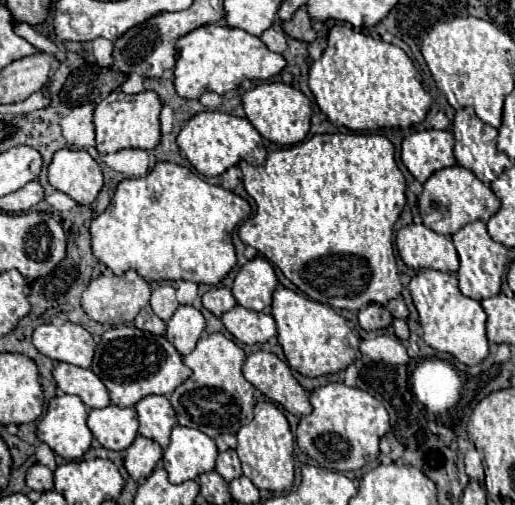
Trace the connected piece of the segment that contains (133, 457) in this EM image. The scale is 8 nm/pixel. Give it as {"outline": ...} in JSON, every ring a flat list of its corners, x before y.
{"outline":[[136,436,136,440,126,450,124,466,134,480,144,480,154,470,160,458,162,458,160,444,144,436]]}

